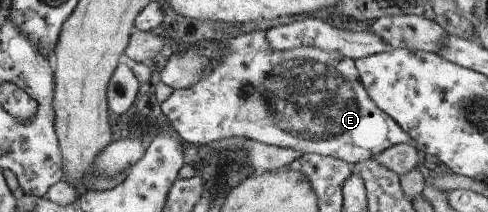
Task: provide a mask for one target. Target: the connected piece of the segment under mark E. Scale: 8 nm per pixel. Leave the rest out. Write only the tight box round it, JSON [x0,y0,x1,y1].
[161,30,416,166]

